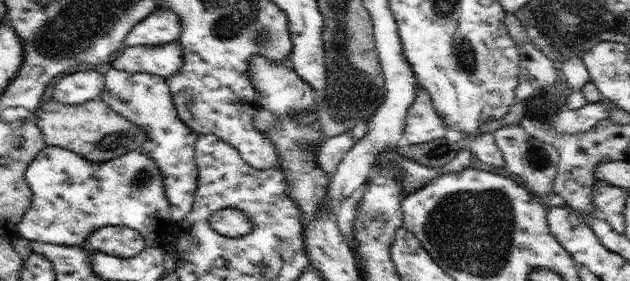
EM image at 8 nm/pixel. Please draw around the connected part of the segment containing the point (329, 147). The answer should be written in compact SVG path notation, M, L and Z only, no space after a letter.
M356 130L345 131L337 137L331 137L323 141L316 153L316 162L320 168L331 177L336 172L336 167L341 163L345 154L355 143Z

